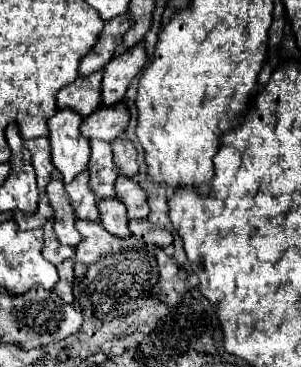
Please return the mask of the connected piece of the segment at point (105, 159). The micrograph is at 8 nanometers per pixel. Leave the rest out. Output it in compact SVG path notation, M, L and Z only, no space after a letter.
M91 140L89 174L91 174L91 188L99 198L115 196L117 172L119 170L113 162L111 144L103 142L103 140Z

